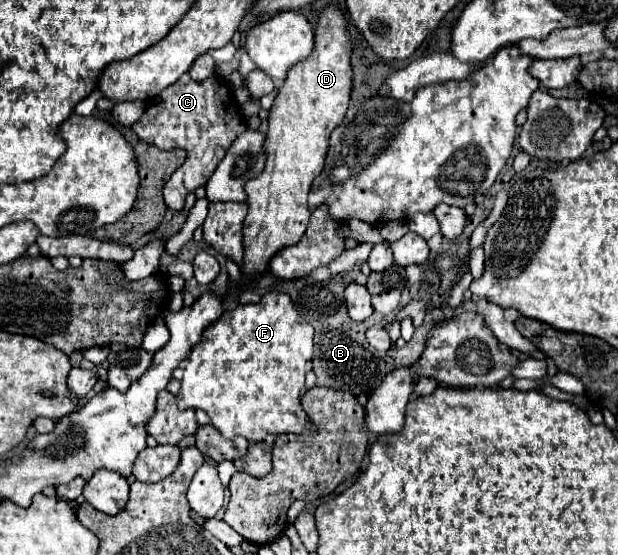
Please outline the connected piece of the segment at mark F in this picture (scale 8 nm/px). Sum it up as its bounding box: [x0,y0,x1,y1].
[177,292,314,442]

